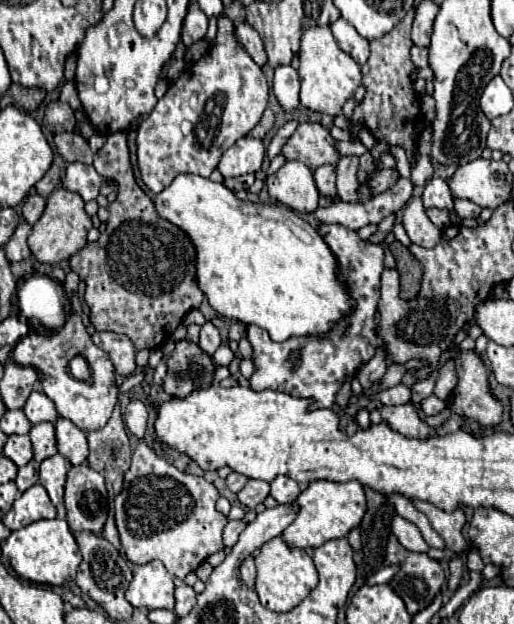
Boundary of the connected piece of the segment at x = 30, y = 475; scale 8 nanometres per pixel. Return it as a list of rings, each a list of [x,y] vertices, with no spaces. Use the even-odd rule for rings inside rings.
[[[31,459],[27,465],[23,465],[19,469],[19,475],[17,475],[17,487],[19,491],[27,491],[29,487],[33,487],[39,479],[39,463],[35,459]]]

